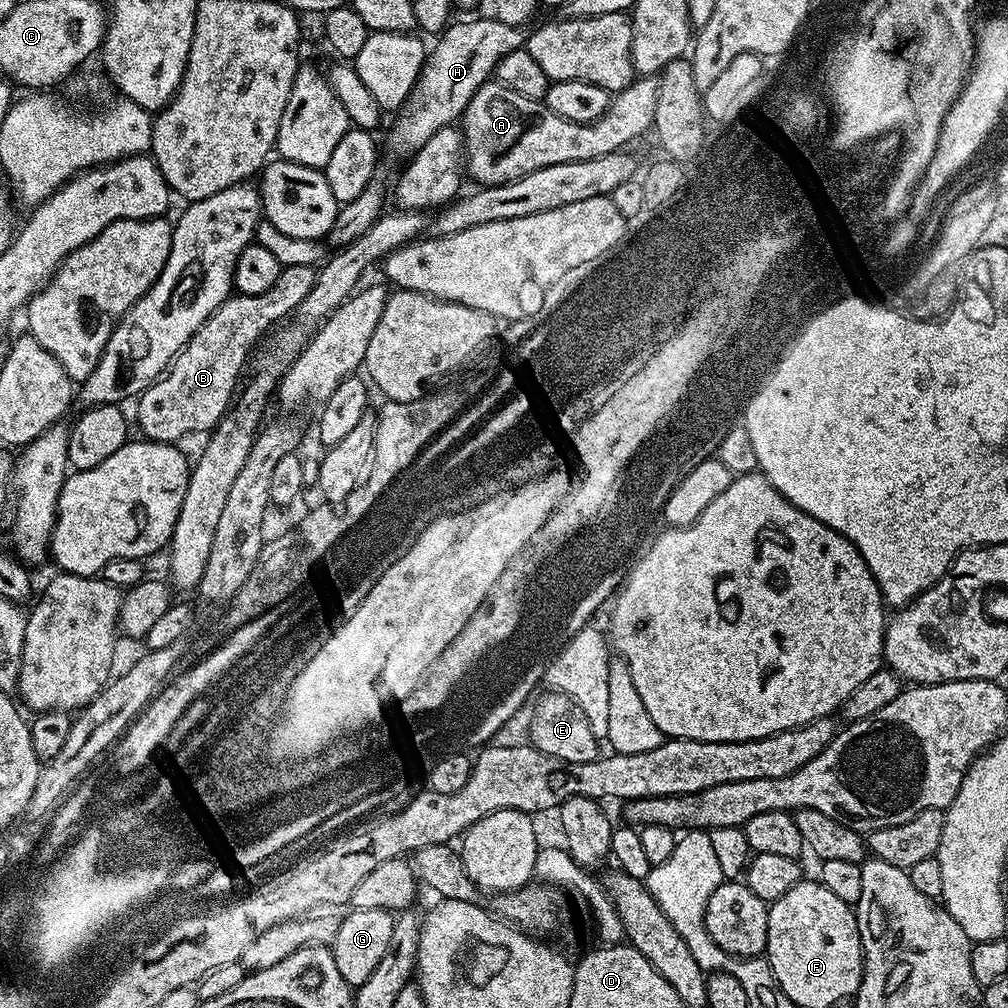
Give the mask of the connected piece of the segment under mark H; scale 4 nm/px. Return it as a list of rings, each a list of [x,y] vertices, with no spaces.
[[[495,18],[458,20],[449,23],[439,33],[437,40],[440,41],[433,48],[431,45],[416,85],[412,87],[403,111],[395,117],[397,120],[388,132],[388,152],[394,160],[410,158],[418,149],[426,146],[426,141],[438,134],[438,130],[455,125],[464,115],[470,98],[474,98],[483,84],[489,83],[496,63],[506,58],[506,54],[525,47],[526,32],[523,27],[508,26]]]

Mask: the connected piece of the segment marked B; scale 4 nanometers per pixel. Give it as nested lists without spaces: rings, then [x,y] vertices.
[[[283,266],[278,282],[274,282],[266,294],[233,294],[225,304],[218,306],[218,310],[210,314],[207,322],[172,359],[168,371],[141,392],[135,401],[136,420],[144,431],[141,433],[160,444],[176,444],[191,432],[211,433],[237,395],[240,375],[252,352],[252,344],[259,342],[271,324],[279,325],[295,313],[302,298],[314,290],[316,273],[317,269],[313,266]]]

